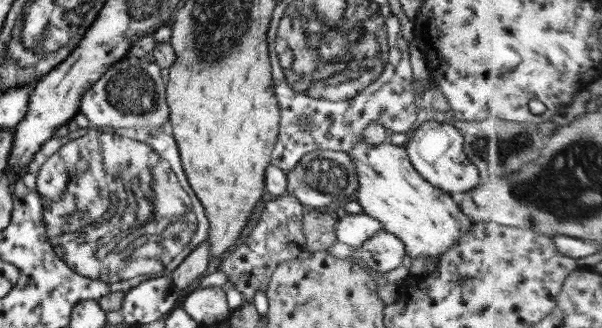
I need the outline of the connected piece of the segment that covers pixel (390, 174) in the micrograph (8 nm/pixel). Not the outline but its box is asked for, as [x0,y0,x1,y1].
[346,139,473,259]

